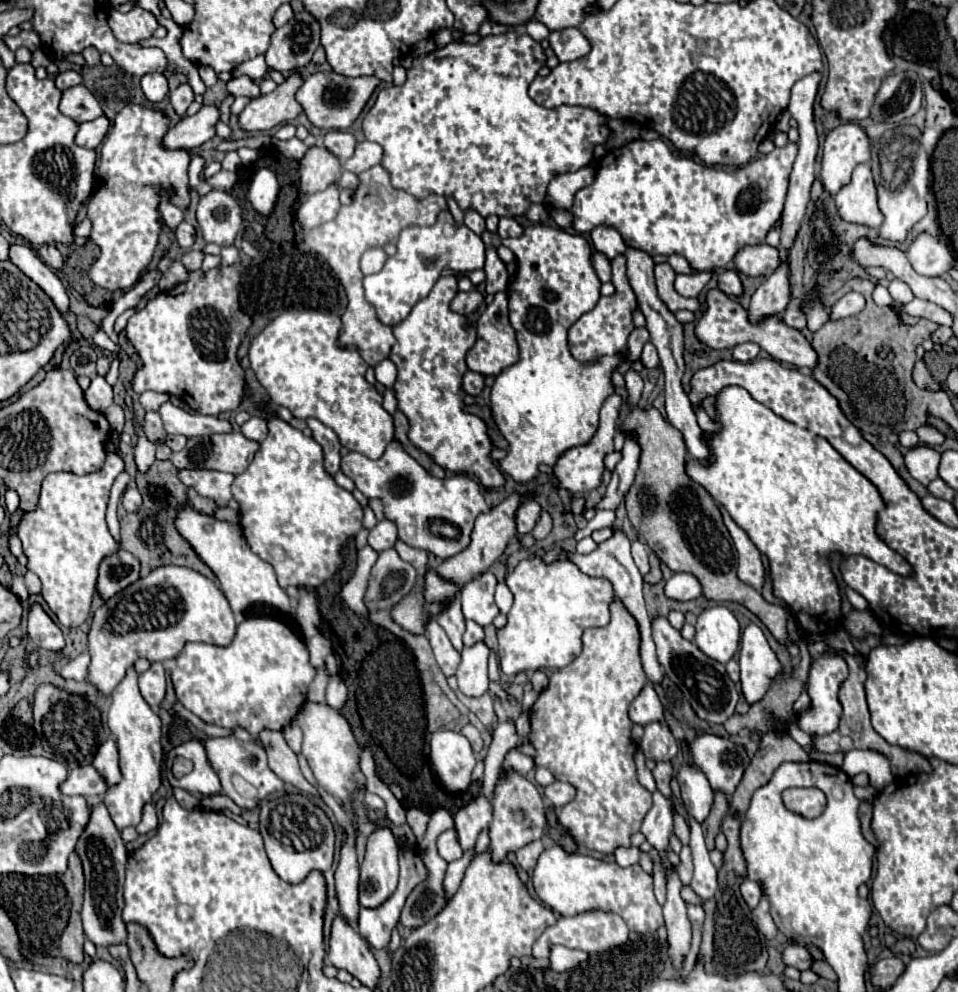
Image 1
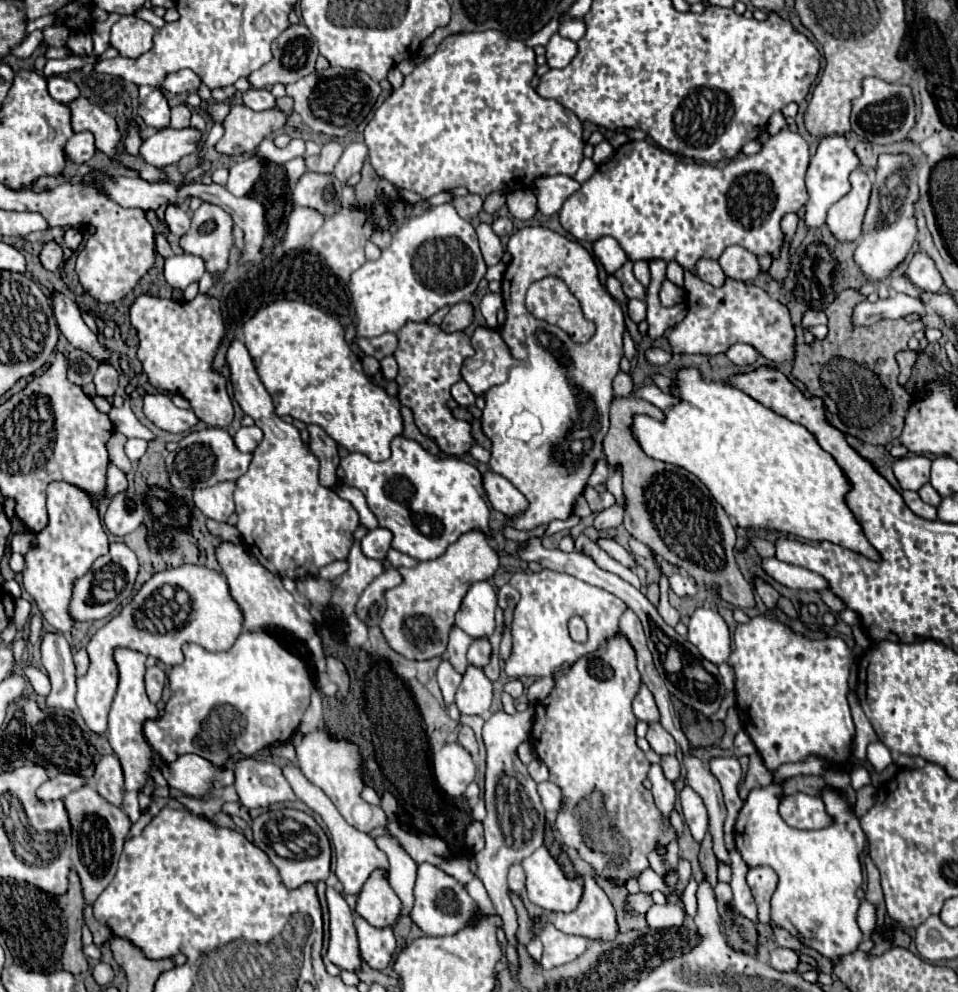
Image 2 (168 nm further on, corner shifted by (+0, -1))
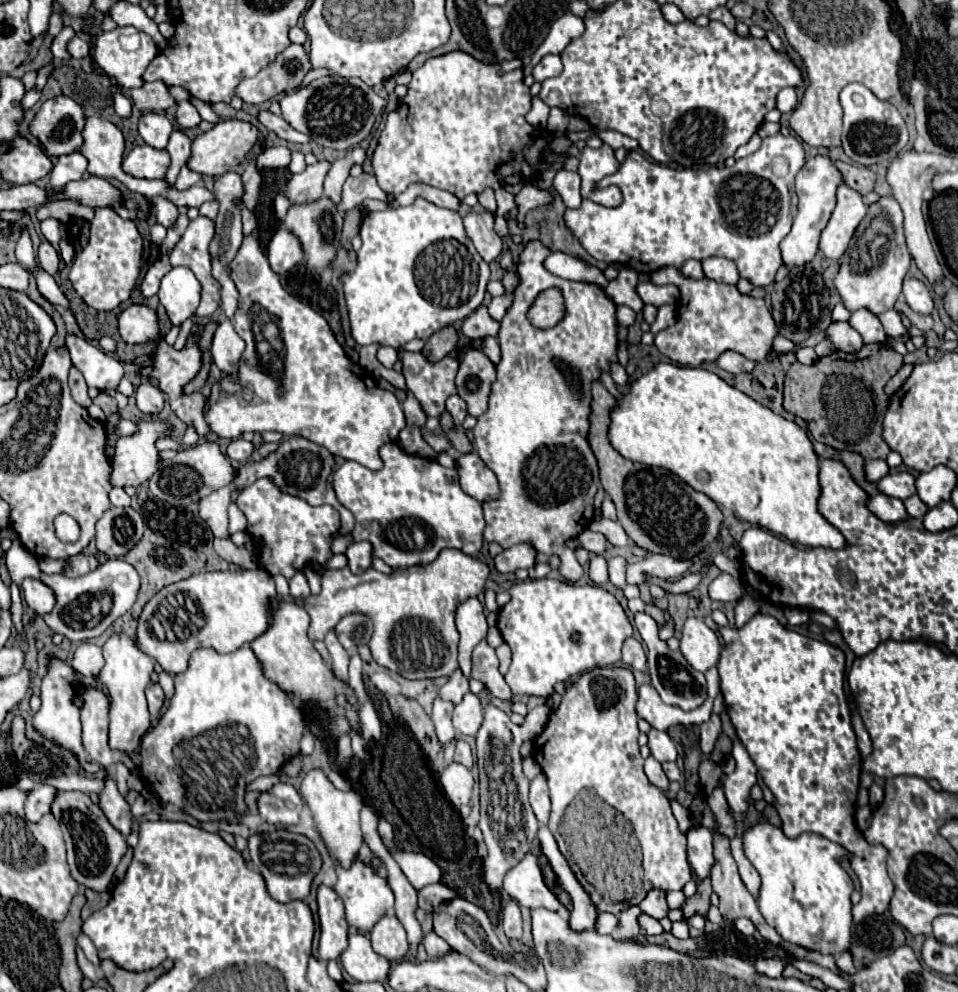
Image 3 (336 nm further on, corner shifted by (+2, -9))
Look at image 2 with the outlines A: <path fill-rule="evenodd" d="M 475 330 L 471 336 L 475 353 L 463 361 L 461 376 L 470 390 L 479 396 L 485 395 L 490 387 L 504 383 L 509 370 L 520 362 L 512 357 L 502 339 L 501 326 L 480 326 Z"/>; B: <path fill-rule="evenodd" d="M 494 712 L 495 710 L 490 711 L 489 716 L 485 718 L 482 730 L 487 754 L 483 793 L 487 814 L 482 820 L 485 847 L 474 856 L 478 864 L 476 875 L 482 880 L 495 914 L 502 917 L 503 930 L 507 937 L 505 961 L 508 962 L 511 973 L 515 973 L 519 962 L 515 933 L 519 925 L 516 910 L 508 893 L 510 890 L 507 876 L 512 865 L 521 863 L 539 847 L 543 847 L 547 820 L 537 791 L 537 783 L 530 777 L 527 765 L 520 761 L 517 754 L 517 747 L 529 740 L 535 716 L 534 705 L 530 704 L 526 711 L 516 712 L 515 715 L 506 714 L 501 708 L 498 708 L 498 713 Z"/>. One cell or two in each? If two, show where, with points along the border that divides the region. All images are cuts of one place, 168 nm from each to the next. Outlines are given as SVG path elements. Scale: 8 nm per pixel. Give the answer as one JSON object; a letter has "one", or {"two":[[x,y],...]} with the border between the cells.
{"A":"one","B":"one"}

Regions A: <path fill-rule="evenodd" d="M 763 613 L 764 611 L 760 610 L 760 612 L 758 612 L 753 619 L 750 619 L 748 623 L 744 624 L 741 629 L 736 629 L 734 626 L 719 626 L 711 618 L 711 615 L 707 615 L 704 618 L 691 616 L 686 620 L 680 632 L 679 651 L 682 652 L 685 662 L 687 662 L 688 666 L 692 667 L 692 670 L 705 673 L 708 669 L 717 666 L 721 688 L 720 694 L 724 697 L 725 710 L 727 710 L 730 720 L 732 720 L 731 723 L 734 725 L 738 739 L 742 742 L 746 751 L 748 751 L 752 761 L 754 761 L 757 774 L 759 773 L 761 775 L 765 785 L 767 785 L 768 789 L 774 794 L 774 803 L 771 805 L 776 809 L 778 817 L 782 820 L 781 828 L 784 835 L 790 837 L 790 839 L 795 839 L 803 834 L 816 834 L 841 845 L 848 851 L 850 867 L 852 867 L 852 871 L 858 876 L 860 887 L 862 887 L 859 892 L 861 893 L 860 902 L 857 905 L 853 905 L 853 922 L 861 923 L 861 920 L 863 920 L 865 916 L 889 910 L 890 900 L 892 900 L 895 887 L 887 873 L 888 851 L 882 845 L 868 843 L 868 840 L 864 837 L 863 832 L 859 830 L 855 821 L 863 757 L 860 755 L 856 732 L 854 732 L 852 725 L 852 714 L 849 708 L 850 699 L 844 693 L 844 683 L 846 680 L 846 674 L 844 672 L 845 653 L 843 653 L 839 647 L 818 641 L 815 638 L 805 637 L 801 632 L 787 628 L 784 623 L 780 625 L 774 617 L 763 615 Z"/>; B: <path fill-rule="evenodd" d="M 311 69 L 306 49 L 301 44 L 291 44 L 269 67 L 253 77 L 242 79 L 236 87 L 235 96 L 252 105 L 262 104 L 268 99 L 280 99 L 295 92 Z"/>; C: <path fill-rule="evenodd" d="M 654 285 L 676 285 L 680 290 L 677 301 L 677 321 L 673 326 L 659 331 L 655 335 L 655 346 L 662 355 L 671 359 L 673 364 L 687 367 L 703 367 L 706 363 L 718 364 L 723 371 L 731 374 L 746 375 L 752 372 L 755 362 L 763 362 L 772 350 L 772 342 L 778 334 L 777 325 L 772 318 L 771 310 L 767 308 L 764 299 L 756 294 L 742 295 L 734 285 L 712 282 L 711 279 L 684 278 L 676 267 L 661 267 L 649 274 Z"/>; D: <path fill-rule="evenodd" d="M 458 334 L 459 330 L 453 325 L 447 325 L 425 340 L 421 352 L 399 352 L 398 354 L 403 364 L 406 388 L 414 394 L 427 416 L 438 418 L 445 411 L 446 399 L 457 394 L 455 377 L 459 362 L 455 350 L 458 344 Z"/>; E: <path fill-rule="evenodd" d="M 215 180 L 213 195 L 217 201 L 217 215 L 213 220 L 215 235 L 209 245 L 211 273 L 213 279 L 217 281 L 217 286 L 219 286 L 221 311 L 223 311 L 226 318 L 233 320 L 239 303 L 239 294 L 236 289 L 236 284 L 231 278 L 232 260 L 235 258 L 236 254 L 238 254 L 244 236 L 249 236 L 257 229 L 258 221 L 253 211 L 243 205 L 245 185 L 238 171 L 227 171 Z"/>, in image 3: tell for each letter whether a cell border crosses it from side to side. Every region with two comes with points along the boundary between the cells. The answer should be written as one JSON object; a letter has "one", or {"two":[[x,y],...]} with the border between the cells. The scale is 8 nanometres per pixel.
{"A":{"two":[[703,618],[718,634],[723,644],[717,665]]},"B":"one","C":{"two":[[716,361],[728,349],[735,350],[755,361]]},"D":{"two":[[454,351],[452,350],[438,361],[430,361],[420,352]]},"E":{"two":[[242,203],[239,205],[239,210],[242,225],[241,231],[244,235]]}}

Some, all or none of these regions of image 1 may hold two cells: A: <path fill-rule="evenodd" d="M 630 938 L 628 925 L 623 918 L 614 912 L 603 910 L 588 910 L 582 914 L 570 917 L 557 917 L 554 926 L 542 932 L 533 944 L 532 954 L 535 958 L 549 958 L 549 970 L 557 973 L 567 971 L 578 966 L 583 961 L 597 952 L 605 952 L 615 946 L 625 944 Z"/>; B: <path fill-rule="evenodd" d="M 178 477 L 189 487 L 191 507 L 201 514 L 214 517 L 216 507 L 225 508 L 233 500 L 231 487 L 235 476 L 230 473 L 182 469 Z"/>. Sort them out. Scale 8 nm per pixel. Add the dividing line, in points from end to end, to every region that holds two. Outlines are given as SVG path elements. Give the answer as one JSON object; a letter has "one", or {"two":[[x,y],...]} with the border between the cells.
{"A":{"two":[[589,954],[583,949],[554,944],[548,950],[549,957]]},"B":{"two":[[189,487],[193,487],[217,506]]}}

